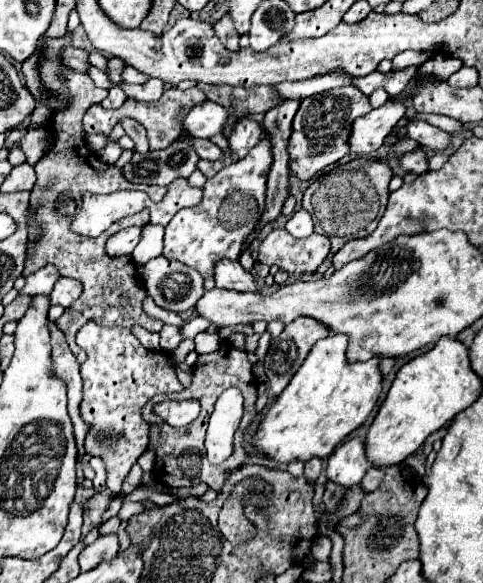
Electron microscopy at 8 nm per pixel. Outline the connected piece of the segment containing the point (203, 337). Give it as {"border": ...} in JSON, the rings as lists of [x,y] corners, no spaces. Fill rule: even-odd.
{"border":[[[198,333],[194,337],[194,343],[196,343],[196,351],[198,353],[212,353],[218,349],[220,345],[220,337],[216,333]]]}

